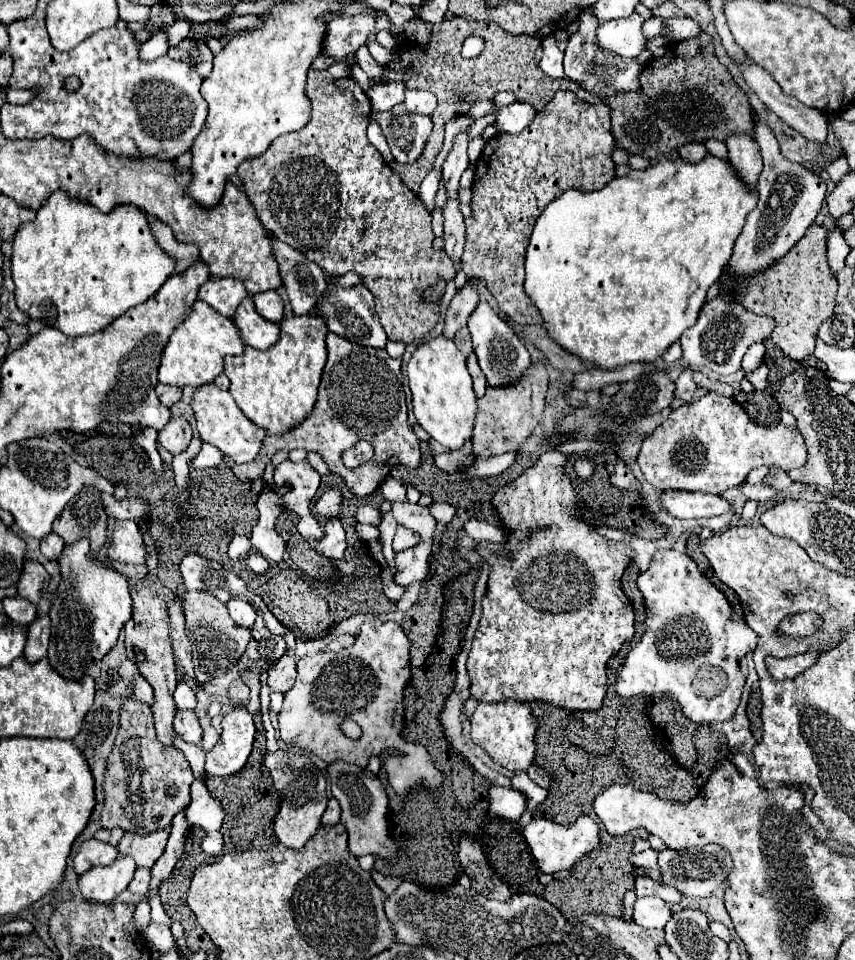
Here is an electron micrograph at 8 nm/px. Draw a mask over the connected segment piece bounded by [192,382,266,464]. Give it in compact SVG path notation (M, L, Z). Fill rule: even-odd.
M204 384L200 390L194 394L192 402L196 420L198 420L198 432L202 442L208 442L216 448L220 448L226 456L230 456L234 462L250 462L256 458L258 450L262 448L262 440L266 436L266 430L260 426L254 426L238 408L234 402L232 394L226 390L220 390L216 384Z

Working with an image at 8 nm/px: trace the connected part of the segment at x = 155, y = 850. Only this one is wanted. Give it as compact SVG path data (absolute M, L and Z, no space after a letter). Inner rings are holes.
M156 830L156 832L144 834L144 836L124 832L122 840L118 842L118 852L122 856L134 856L138 866L150 868L162 856L162 852L166 848L166 840L168 840L166 830Z

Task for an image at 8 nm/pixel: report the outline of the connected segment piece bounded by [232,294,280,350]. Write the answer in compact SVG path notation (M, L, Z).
M250 294L236 308L232 322L238 328L242 342L256 350L268 350L270 346L276 344L276 340L280 336L280 326L262 318L256 312L256 306L254 306L254 300Z

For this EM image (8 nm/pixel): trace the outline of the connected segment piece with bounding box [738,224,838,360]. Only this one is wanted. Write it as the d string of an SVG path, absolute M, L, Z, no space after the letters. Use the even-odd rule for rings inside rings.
M812 224L806 236L778 264L774 264L774 268L756 276L750 284L742 284L742 292L738 292L738 296L742 296L742 306L754 314L772 316L776 320L770 338L782 352L790 354L792 360L804 360L812 354L820 324L834 314L838 284L826 262L826 236L828 230L824 226Z

